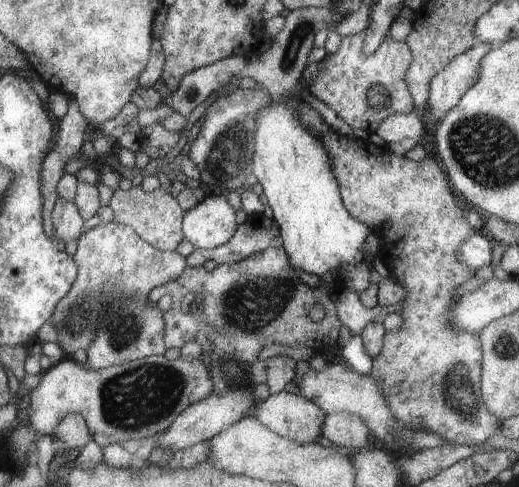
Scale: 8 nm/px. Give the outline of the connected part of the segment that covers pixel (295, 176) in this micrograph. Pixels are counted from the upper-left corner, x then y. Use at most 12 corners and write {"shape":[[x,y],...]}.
{"shape":[[295,94],[257,114],[251,172],[289,264],[361,294],[373,230],[343,206]]}

